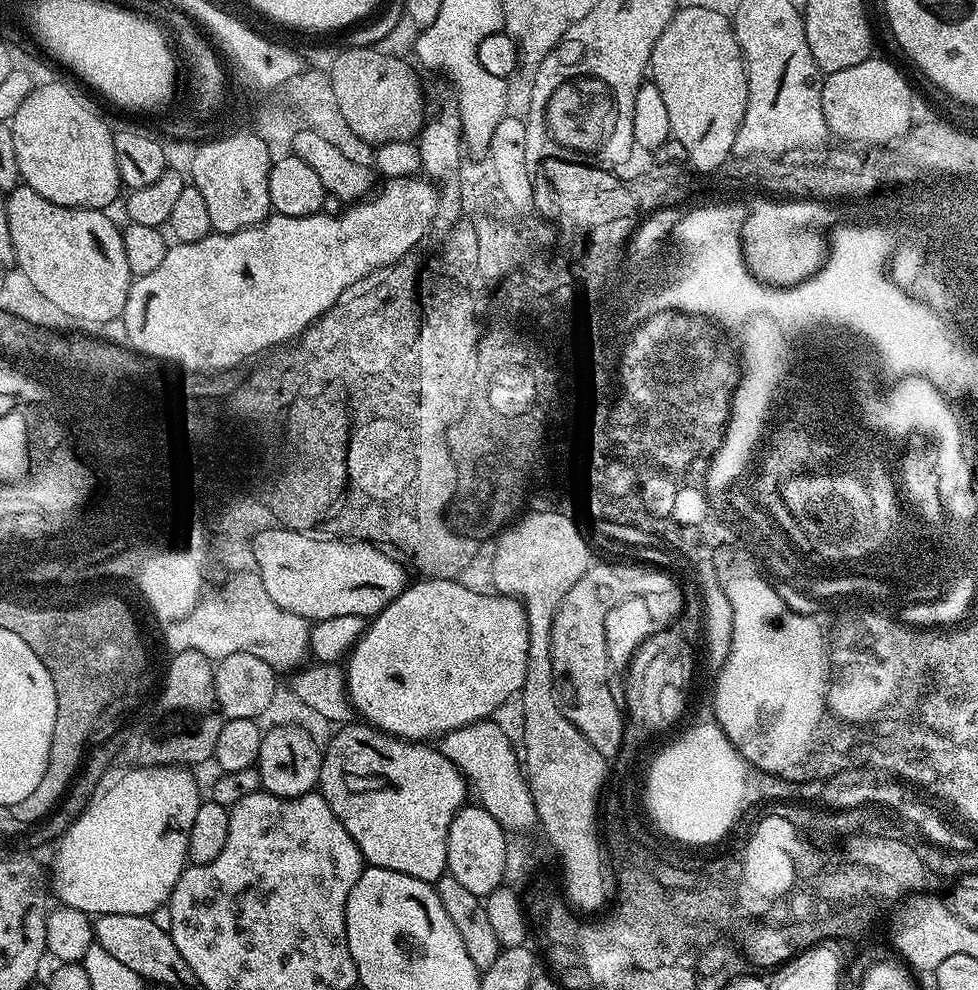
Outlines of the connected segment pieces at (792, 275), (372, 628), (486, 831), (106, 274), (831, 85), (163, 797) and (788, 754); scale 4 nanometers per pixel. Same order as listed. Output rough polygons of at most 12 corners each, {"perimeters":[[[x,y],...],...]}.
{"perimeters":[[[766,196],[745,209],[746,263],[769,286],[807,279],[826,248],[803,242],[827,203]],[[409,583],[346,657],[355,715],[399,740],[524,687],[515,596]],[[481,806],[450,822],[448,872],[481,898],[503,885],[505,828]],[[7,193],[15,267],[66,318],[124,315],[133,274],[98,208]],[[888,60],[827,73],[829,133],[887,146],[911,126],[914,88]],[[184,766],[127,769],[55,845],[79,912],[147,916],[188,864]],[[758,559],[717,574],[733,620],[714,714],[781,776],[824,692],[816,620],[780,618]]]}

